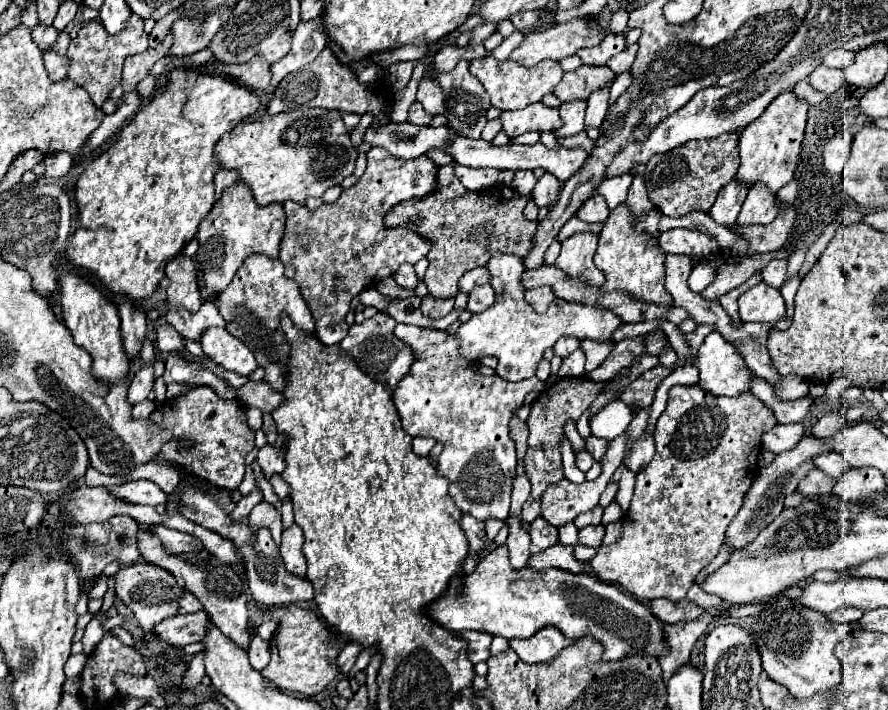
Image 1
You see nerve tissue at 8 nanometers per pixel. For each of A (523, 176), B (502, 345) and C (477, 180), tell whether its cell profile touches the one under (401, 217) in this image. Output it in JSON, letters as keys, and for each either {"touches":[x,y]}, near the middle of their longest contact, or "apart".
{"A":{"touches":[518,191]},"B":{"touches":[504,252]},"C":{"touches":[464,185]}}

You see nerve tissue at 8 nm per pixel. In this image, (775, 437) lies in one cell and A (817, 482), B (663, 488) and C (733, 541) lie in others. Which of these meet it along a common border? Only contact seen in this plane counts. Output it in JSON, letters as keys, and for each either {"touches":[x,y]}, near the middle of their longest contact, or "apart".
{"A":"apart","B":{"touches":[763,434]},"C":{"touches":[793,447]}}

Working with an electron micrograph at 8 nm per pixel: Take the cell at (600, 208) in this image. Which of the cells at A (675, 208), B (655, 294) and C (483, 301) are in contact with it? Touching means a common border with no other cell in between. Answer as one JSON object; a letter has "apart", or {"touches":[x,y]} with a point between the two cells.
{"A":"apart","B":{"touches":[608,216]},"C":"apart"}

